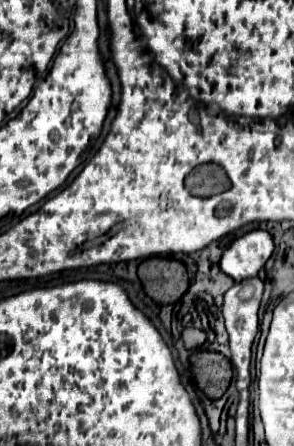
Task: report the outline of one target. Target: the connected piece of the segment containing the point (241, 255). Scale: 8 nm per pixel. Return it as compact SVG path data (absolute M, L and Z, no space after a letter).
M250 231L238 237L222 255L220 269L236 283L256 277L274 251L274 241L266 231Z

